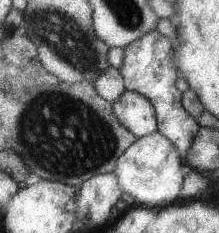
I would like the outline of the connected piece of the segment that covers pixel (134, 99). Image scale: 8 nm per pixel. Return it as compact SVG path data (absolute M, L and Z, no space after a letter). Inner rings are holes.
M124 91L111 106L120 123L138 138L154 134L159 129L154 104L136 91Z

